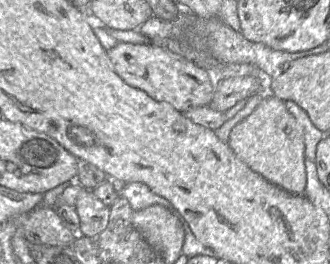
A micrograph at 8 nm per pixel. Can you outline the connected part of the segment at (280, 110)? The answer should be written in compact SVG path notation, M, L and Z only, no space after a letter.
M271 94L266 96L248 117L232 129L229 146L241 161L269 182L290 193L304 194L306 170L303 129L287 110L283 100Z

